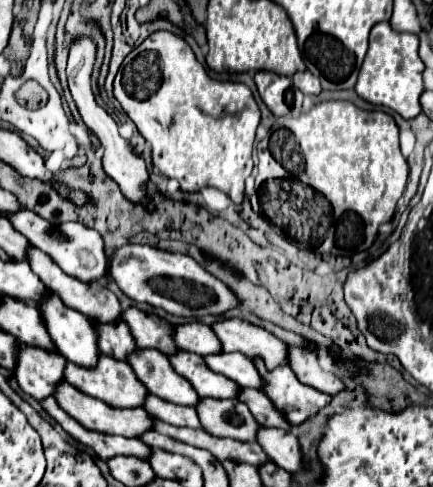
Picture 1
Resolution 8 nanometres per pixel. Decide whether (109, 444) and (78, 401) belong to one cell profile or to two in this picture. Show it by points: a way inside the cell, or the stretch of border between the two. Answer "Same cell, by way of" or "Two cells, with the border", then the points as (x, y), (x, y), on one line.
Two cells, with the border (60, 407), (68, 416), (72, 417), (72, 420), (78, 421), (84, 428), (92, 429), (99, 433), (110, 433), (128, 437)

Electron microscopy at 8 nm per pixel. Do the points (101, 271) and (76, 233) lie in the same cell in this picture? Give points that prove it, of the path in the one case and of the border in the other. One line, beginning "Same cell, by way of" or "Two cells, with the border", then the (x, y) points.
Same cell, by way of (101, 260)

